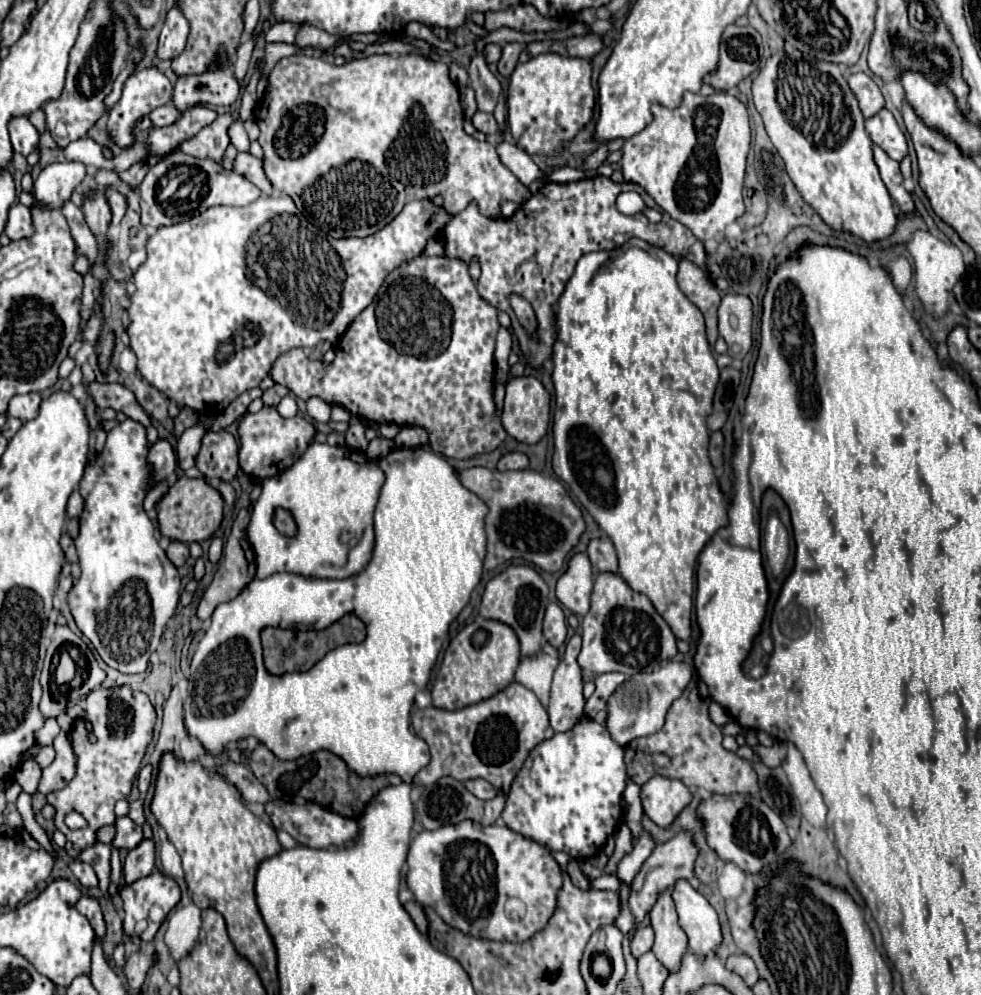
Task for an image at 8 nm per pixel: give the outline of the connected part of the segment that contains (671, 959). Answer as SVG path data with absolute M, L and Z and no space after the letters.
M670 888L660 894L658 902L650 910L650 922L656 932L652 952L668 968L668 972L678 970L682 956L688 950L688 938L678 924L678 916L674 910Z

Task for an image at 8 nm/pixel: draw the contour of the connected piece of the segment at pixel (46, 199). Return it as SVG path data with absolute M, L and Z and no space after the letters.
M58 162L58 164L50 164L34 180L34 196L36 196L36 200L42 206L60 208L64 204L64 200L70 200L70 194L84 180L84 176L86 176L86 166L82 162Z

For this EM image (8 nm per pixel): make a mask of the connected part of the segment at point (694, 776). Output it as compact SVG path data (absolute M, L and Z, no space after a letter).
M692 678L686 686L684 694L672 702L666 724L656 734L632 740L626 752L626 770L628 778L636 784L648 782L652 776L666 776L678 778L688 788L704 788L716 796L730 796L730 794L758 794L758 778L752 770L752 764L734 752L722 748L722 730L708 718L708 704L710 694L708 686L700 678Z

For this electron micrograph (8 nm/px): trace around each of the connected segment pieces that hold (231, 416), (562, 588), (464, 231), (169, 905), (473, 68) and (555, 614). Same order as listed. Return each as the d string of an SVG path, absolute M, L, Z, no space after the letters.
M252 388L252 390L246 390L242 396L238 396L216 420L214 420L214 426L212 430L222 430L226 426L230 426L234 420L238 420L240 416L246 414L246 408L248 404L254 400L254 398L260 398L262 396L262 390L260 388Z
M576 552L566 572L556 582L556 598L562 606L572 610L576 616L584 616L590 610L590 592L592 592L592 564L588 562L586 552Z
M604 176L568 184L544 184L506 220L484 218L478 208L470 204L466 210L452 216L450 224L442 232L446 254L466 264L472 258L478 260L482 268L482 276L478 280L480 298L508 298L510 294L520 294L532 304L538 318L538 330L534 338L528 336L528 346L536 350L536 346L544 342L544 350L550 352L544 360L550 360L552 346L556 342L556 302L564 290L564 284L574 274L574 266L580 256L596 250L612 250L630 238L640 238L652 246L660 246L678 260L690 260L696 266L706 264L704 244L684 224L676 222L666 212L662 212L660 224L650 224L642 212L634 216L620 214L614 202L624 190L636 190L644 198L646 206L656 208L656 202L640 184L616 184Z
M154 870L148 878L138 878L134 884L122 888L124 900L124 932L132 934L138 920L148 920L148 910L158 904L168 914L180 900L178 884L164 876L160 870Z
M476 54L476 56L470 58L468 74L470 74L470 86L476 92L478 110L492 114L494 108L496 108L498 96L502 92L502 86L498 82L498 78L488 70L482 54Z
M550 604L546 608L546 616L544 616L544 636L546 640L554 646L554 648L562 648L564 640L566 640L566 616L560 608L560 604Z

